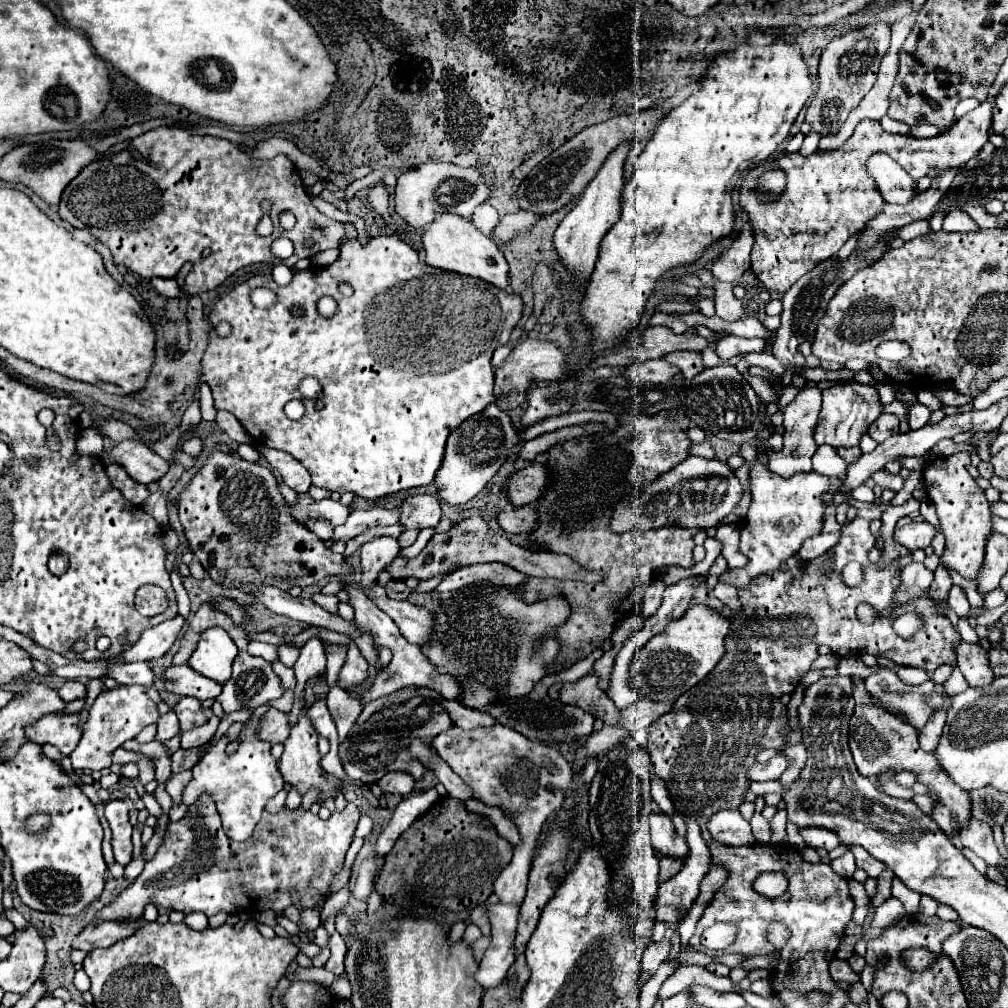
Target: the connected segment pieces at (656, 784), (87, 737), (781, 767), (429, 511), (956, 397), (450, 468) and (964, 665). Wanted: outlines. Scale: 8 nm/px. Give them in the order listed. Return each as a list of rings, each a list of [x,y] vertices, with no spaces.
[[[651,772],[651,778],[653,778],[653,782],[651,782],[651,798],[657,802],[657,806],[659,806],[663,812],[667,812],[667,814],[677,814],[677,816],[681,816],[681,814],[675,810],[673,802],[669,802],[669,790],[665,790],[665,784],[661,782],[661,778],[657,778],[657,774],[653,774],[653,772]]]
[[[117,686],[113,690],[103,690],[93,706],[89,708],[89,718],[83,728],[83,738],[71,754],[73,770],[103,770],[111,766],[111,754],[129,738],[135,738],[145,726],[159,718],[157,704],[147,696],[145,686]]]
[[[777,754],[769,762],[755,762],[749,770],[749,780],[753,782],[765,782],[765,780],[779,780],[779,776],[787,768],[787,758],[783,754]]]
[[[417,494],[405,498],[399,506],[399,524],[409,530],[423,530],[423,528],[433,528],[441,520],[441,504],[439,498],[429,496],[429,494]]]
[[[941,390],[937,392],[937,396],[943,400],[945,406],[963,406],[963,404],[973,404],[973,396],[967,396],[967,394],[959,394],[959,392],[953,392],[953,390]]]
[[[495,402],[489,404],[483,412],[469,416],[447,438],[443,464],[437,470],[437,478],[433,480],[439,498],[451,506],[465,504],[471,498],[475,498],[479,492],[483,492],[487,482],[497,474],[497,470],[505,464],[505,460],[511,456],[511,450],[519,442],[521,436],[513,428],[511,418],[507,416],[507,412],[499,410]]]
[[[961,642],[957,646],[957,666],[973,688],[985,688],[995,678],[989,666],[989,652],[979,644]]]

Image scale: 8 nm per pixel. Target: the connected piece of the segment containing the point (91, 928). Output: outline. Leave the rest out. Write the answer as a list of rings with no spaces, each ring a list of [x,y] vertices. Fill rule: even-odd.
[[[97,922],[97,924],[87,924],[83,932],[73,940],[75,950],[91,952],[95,948],[109,948],[115,942],[129,938],[133,934],[133,926],[119,924],[119,922]]]

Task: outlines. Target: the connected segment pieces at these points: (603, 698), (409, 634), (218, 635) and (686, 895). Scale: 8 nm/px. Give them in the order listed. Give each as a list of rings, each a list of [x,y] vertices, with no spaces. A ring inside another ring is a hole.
[[[595,674],[583,676],[575,684],[563,684],[559,698],[565,704],[575,704],[581,710],[593,714],[595,718],[601,718],[603,724],[615,726],[617,714],[621,714],[621,710],[617,706],[613,706],[613,700],[603,690],[599,690]]]
[[[375,586],[371,590],[365,588],[365,592],[387,616],[393,618],[393,622],[399,626],[401,634],[405,634],[405,638],[411,644],[429,642],[429,638],[433,636],[433,628],[435,628],[435,616],[429,610],[425,610],[423,606],[417,606],[409,600],[403,600],[403,602],[389,600],[381,586]]]
[[[209,628],[201,634],[197,650],[193,652],[189,664],[195,672],[225,684],[231,678],[231,664],[237,656],[237,646],[223,628]]]
[[[681,816],[681,818],[683,818],[685,824],[687,824],[689,856],[687,856],[687,860],[685,860],[685,864],[683,864],[683,870],[681,870],[677,876],[673,876],[671,880],[667,880],[667,882],[663,882],[663,884],[659,886],[657,902],[655,902],[655,904],[657,904],[657,920],[665,920],[665,922],[669,922],[669,924],[675,924],[675,922],[677,922],[677,916],[679,916],[683,910],[687,910],[687,908],[693,906],[695,898],[699,896],[699,884],[701,884],[701,880],[705,878],[705,874],[711,870],[709,846],[707,846],[707,842],[701,838],[701,828],[699,828],[699,824],[697,824],[693,818],[685,818],[685,816]]]

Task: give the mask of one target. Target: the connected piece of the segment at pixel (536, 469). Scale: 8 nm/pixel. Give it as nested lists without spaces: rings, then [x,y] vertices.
[[[529,464],[507,480],[507,496],[515,506],[533,504],[537,500],[537,494],[545,490],[545,482],[549,482],[549,468],[541,464]]]

